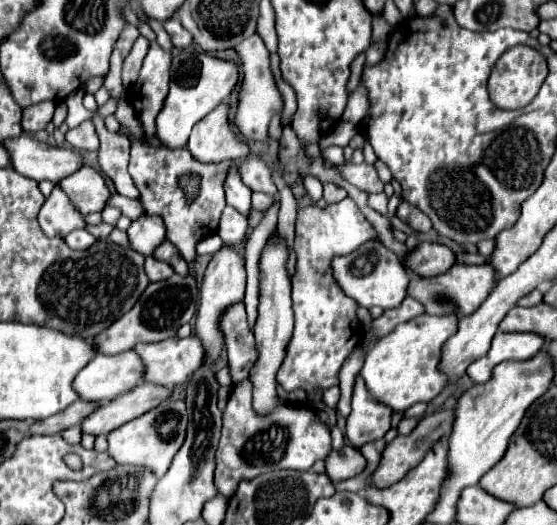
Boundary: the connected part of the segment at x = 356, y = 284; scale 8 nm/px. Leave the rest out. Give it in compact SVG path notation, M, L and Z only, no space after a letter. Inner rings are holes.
M377 239L363 243L359 249L355 249L345 257L333 259L333 275L339 287L345 291L345 295L349 295L361 307L367 307L367 309L375 305L383 309L393 309L393 307L399 307L401 301L407 297L409 275L405 273L401 259L395 253L387 251L387 247L383 247L383 243L379 243Z

